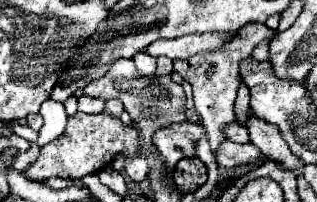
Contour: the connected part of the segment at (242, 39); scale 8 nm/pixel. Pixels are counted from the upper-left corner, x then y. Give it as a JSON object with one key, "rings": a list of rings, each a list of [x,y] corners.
{"rings":[[[246,25],[238,31],[236,39],[232,39],[230,43],[224,45],[224,49],[216,51],[216,53],[198,53],[186,61],[174,61],[174,73],[180,73],[182,79],[186,79],[192,85],[194,91],[194,105],[196,111],[202,115],[204,121],[204,129],[206,135],[210,139],[212,151],[218,149],[218,145],[226,139],[222,129],[234,121],[234,101],[236,101],[236,93],[240,87],[240,71],[238,65],[242,59],[252,55],[252,49],[266,37],[274,37],[276,31],[268,29],[266,25]]]}

